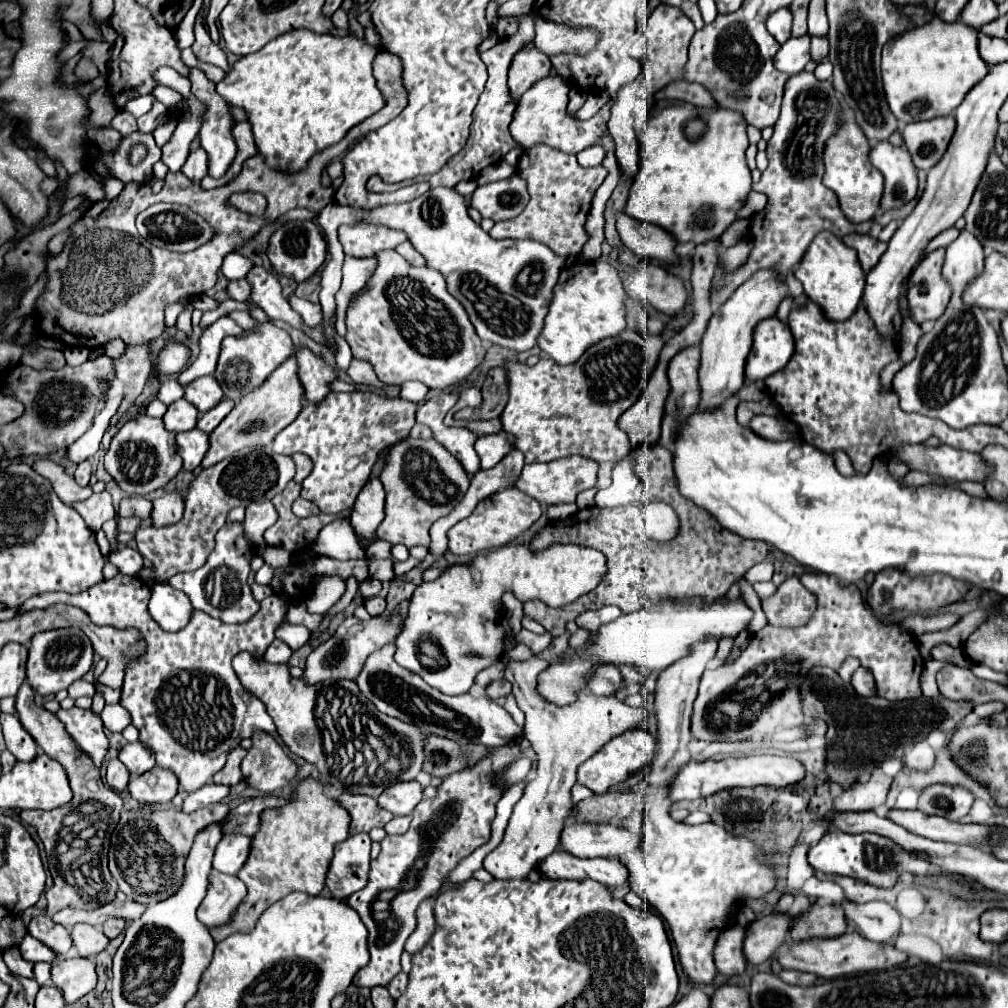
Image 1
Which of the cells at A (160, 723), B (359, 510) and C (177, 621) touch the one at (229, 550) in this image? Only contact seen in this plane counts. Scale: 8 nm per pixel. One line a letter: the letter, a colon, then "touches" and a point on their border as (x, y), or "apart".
A: touches (225, 621)
B: apart
C: touches (183, 592)

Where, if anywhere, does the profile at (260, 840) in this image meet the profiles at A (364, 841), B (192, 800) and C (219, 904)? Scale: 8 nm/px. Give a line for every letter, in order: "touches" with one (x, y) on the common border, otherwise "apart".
A: touches (332, 858)
B: apart
C: touches (238, 904)

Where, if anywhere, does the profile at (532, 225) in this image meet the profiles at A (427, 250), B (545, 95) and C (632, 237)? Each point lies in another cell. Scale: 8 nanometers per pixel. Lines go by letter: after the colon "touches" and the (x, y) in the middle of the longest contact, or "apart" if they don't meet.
A: touches (531, 239)
B: touches (550, 147)
C: apart

